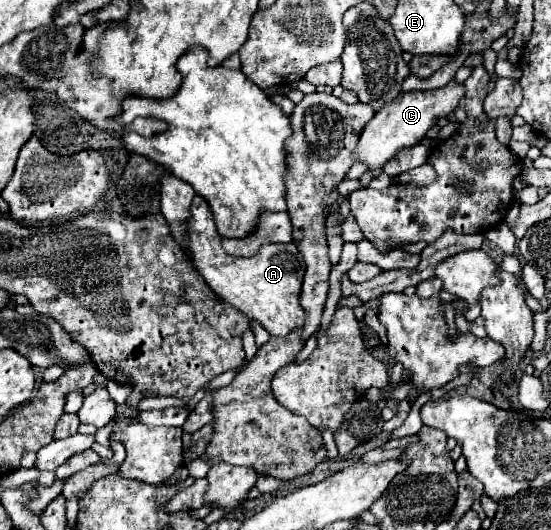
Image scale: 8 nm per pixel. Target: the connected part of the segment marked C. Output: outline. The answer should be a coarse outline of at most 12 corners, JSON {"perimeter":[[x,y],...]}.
{"perimeter":[[464,85],[400,93],[360,135],[356,159],[380,169],[458,107]]}

